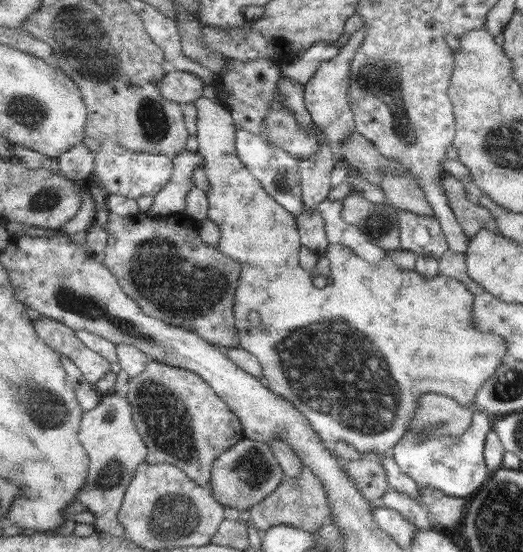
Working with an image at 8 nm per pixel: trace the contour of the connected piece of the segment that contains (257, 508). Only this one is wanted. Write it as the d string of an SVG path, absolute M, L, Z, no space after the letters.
M301 462L301 472L298 477L290 479L284 476L273 493L248 509L249 517L262 533L276 525L288 525L312 534L331 516L331 504L327 495L323 483L313 470Z

